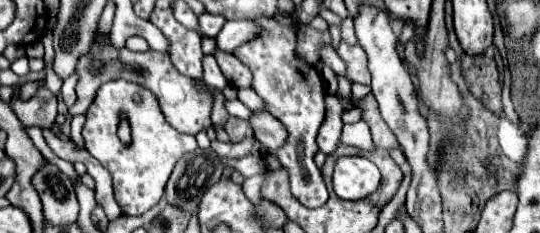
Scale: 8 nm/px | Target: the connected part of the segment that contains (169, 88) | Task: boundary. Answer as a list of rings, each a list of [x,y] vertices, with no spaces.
[[[105,39],[101,45],[93,45],[91,53],[87,57],[81,57],[81,63],[77,63],[75,73],[81,77],[81,83],[77,83],[77,103],[69,107],[69,113],[75,115],[85,115],[89,105],[93,103],[93,93],[105,83],[113,79],[127,79],[127,81],[137,81],[139,85],[145,85],[151,89],[159,105],[167,117],[167,121],[181,133],[187,135],[197,135],[199,131],[205,131],[211,127],[211,107],[213,107],[213,89],[211,87],[197,87],[193,79],[181,75],[175,65],[171,63],[167,53],[157,53],[157,51],[145,51],[145,53],[133,53],[129,49],[111,49],[109,39]]]

